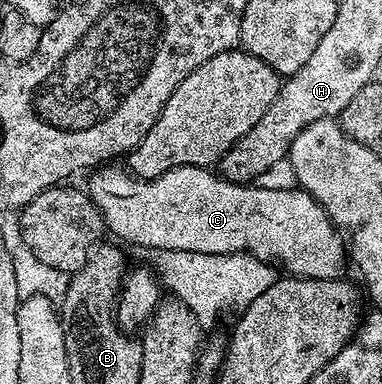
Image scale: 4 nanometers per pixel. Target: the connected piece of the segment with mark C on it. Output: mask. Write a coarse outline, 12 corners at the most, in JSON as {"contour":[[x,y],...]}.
{"contour":[[102,166],[107,229],[337,280],[344,236],[301,188]]}

